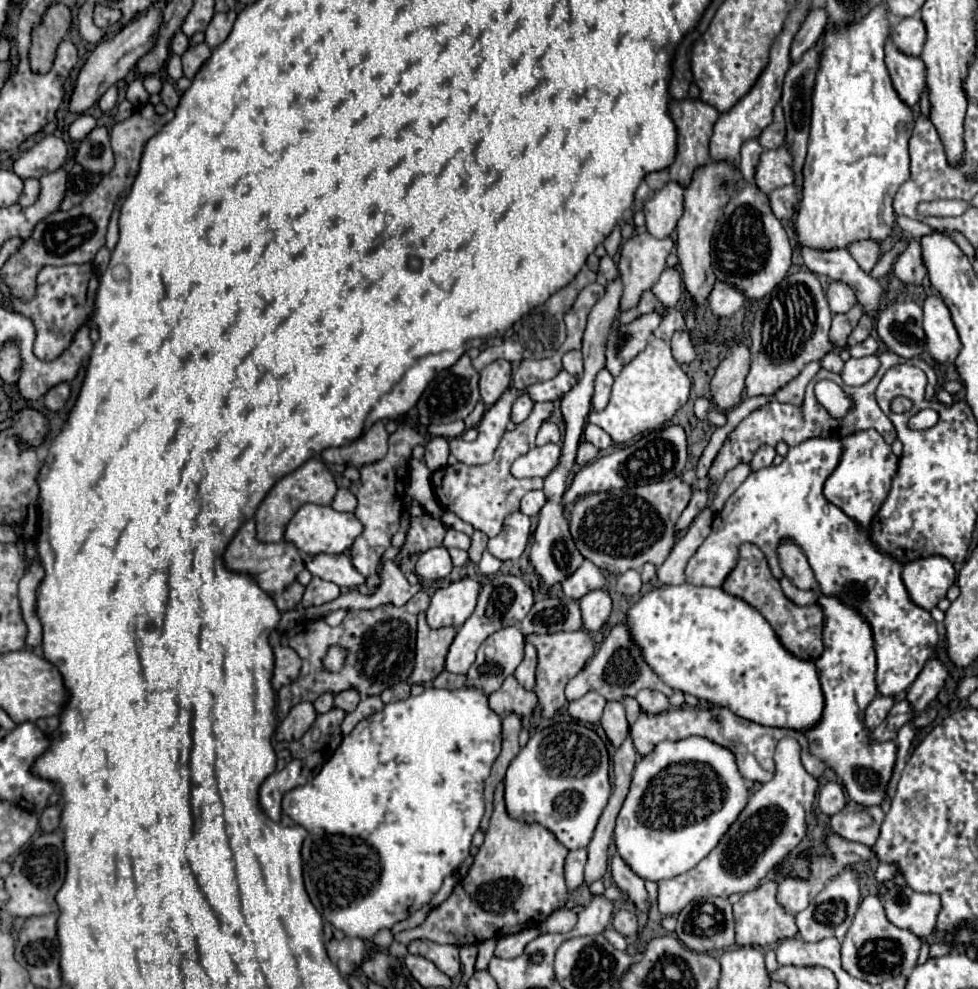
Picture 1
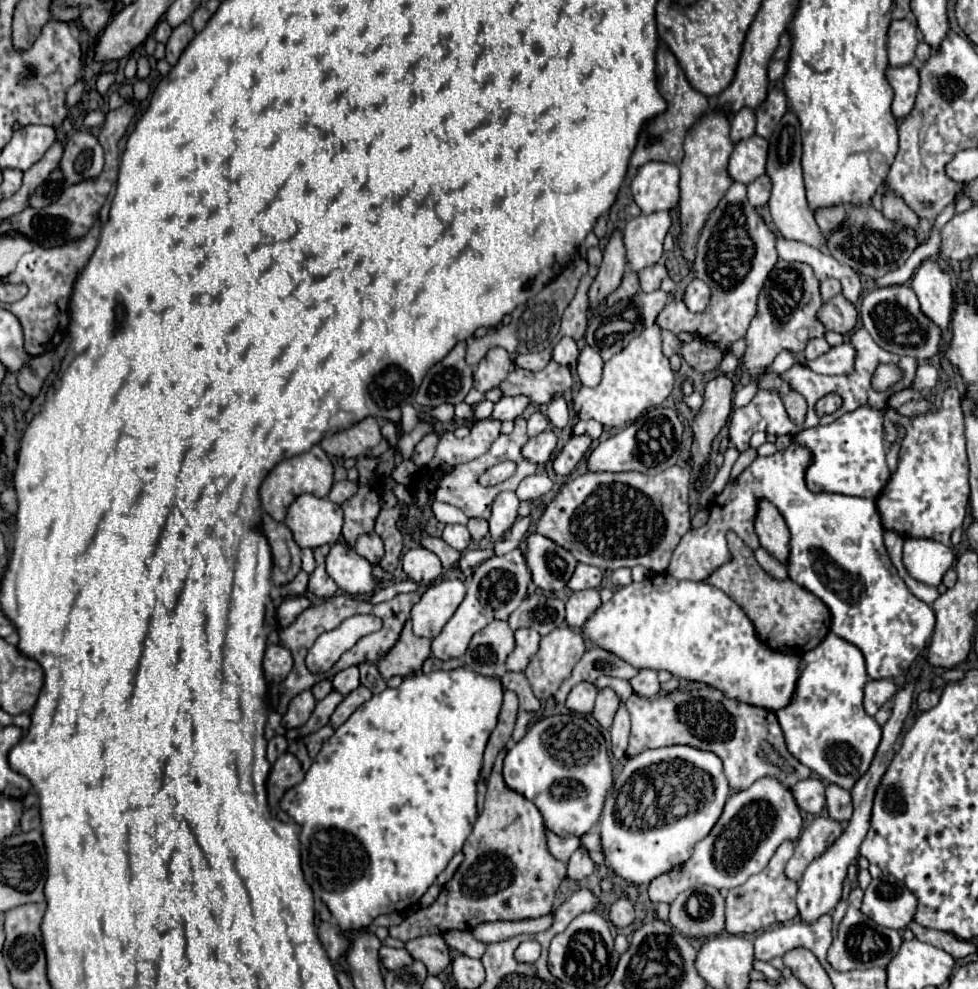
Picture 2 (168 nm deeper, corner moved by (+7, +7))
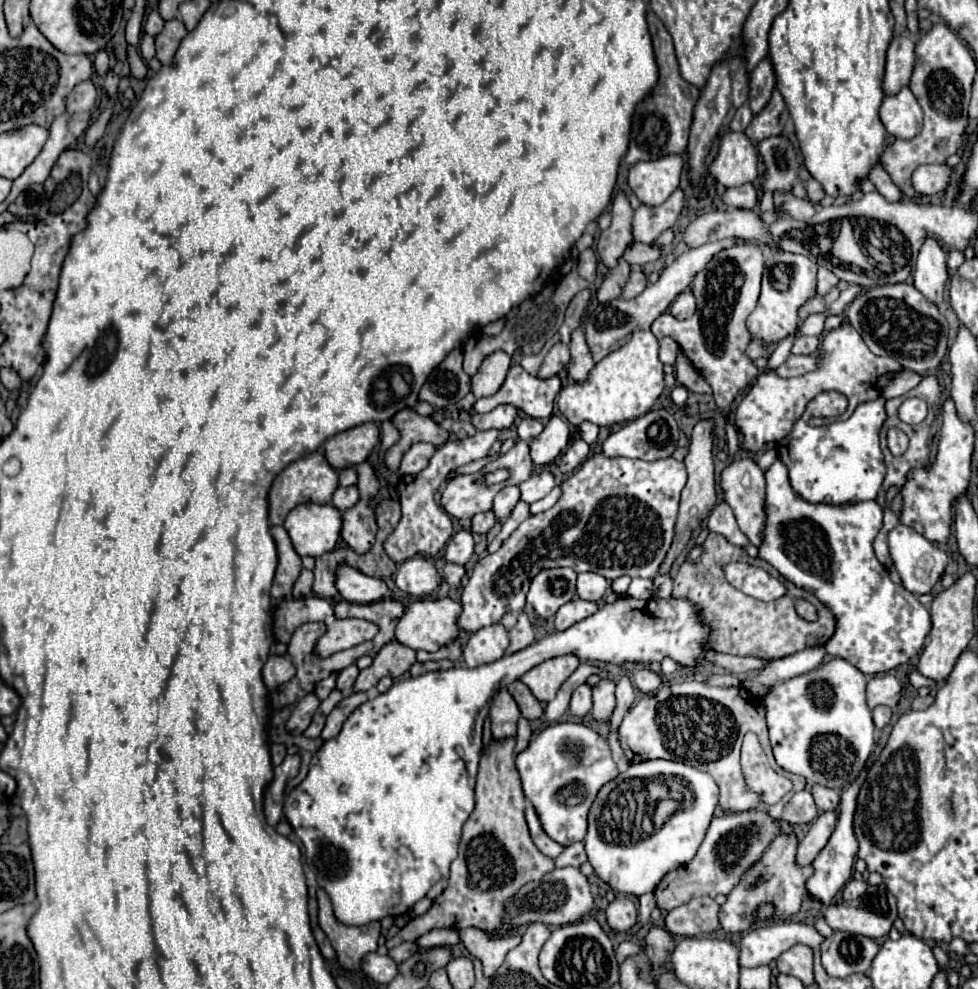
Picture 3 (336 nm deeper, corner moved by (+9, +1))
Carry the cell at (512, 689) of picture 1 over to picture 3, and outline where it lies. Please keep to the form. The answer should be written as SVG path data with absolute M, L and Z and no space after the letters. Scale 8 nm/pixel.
M513 681L509 687L509 693L513 695L513 699L517 701L517 705L519 705L519 709L521 709L521 715L525 717L525 719L539 719L541 715L543 715L543 709L541 709L541 705L539 705L539 701L531 695L531 691L521 683L521 681Z

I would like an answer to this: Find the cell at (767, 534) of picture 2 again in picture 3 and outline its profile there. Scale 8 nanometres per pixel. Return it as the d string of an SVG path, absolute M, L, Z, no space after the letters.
M737 459L721 473L723 497L735 513L739 529L747 535L747 539L759 547L765 531L765 477L753 459Z

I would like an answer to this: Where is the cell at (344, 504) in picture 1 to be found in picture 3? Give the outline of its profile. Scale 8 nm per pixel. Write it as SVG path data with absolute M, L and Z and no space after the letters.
M357 485L337 487L335 493L333 493L333 499L331 499L331 503L333 503L337 509L341 509L341 511L351 509L357 501L359 501L359 489L357 489Z

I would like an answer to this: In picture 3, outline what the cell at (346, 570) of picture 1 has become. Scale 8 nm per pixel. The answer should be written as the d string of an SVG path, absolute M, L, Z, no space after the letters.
M337 565L337 591L351 603L375 603L385 597L387 585L377 577L353 569L353 565Z

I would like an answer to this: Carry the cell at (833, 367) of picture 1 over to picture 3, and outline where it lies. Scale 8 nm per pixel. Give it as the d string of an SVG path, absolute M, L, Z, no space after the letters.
M799 337L793 345L795 355L813 355L819 351L819 339L817 337Z

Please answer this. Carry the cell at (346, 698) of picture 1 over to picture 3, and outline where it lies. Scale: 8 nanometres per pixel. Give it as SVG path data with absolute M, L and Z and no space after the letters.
M355 665L343 669L343 671L339 673L339 677L337 677L337 689L341 689L343 695L349 695L349 693L353 691L353 683L355 683L357 675L359 675L359 669L357 669Z

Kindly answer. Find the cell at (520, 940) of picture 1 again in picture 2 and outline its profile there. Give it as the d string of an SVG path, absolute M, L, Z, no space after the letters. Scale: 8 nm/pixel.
M445 931L443 939L451 949L457 949L459 953L475 957L475 959L479 959L485 951L485 945L481 941L477 941L471 935L471 931Z

